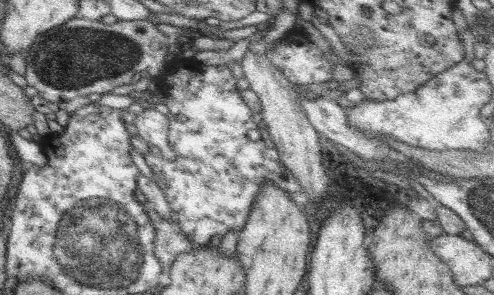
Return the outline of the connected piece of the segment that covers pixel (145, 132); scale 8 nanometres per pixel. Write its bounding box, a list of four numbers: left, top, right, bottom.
[133,109,174,160]

